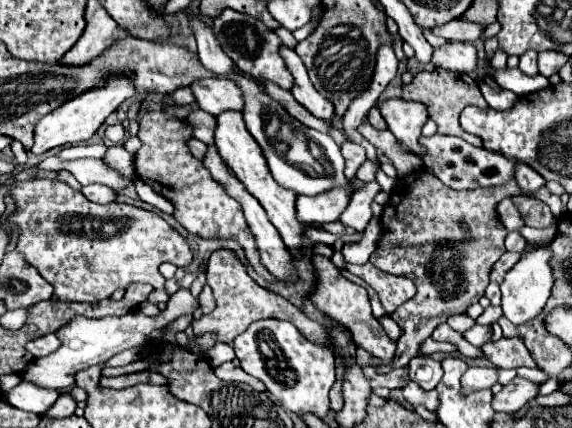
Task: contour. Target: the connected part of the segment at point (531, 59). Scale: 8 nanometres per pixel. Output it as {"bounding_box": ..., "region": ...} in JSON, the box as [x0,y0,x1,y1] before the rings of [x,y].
{"bounding_box":[520,51,538,77],"region":[[[528,51],[528,53],[524,53],[524,57],[520,57],[520,71],[524,71],[526,75],[530,75],[530,77],[534,77],[534,75],[538,75],[538,59],[536,59],[536,51]]]}

